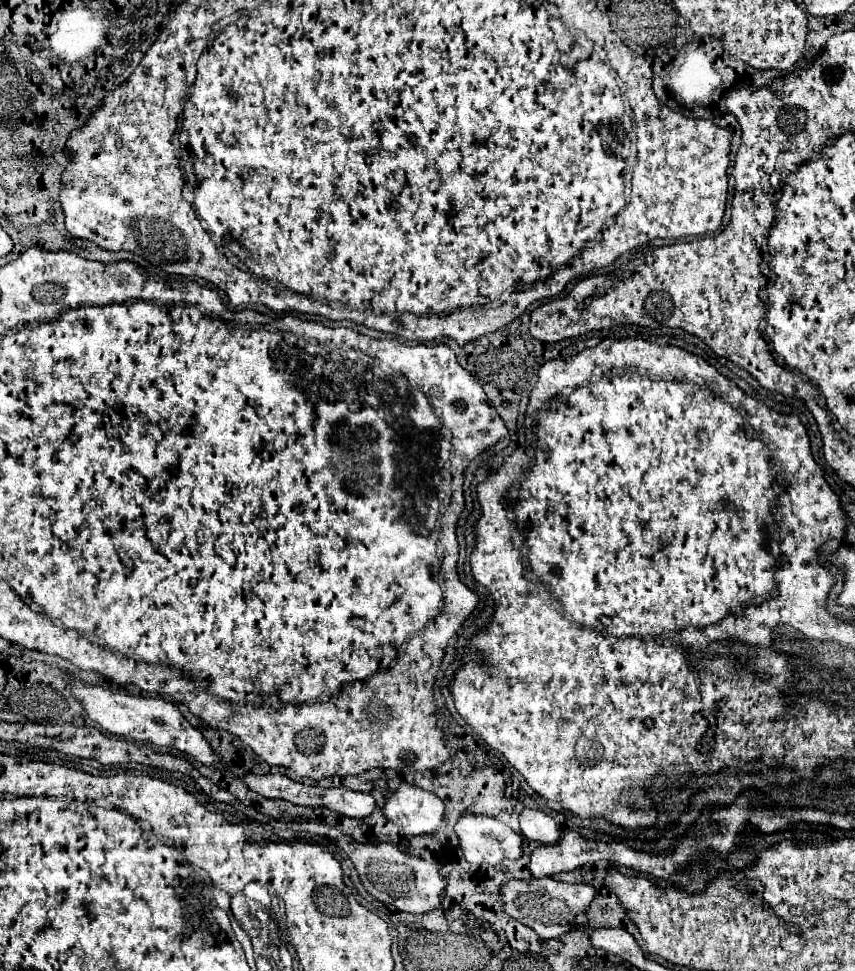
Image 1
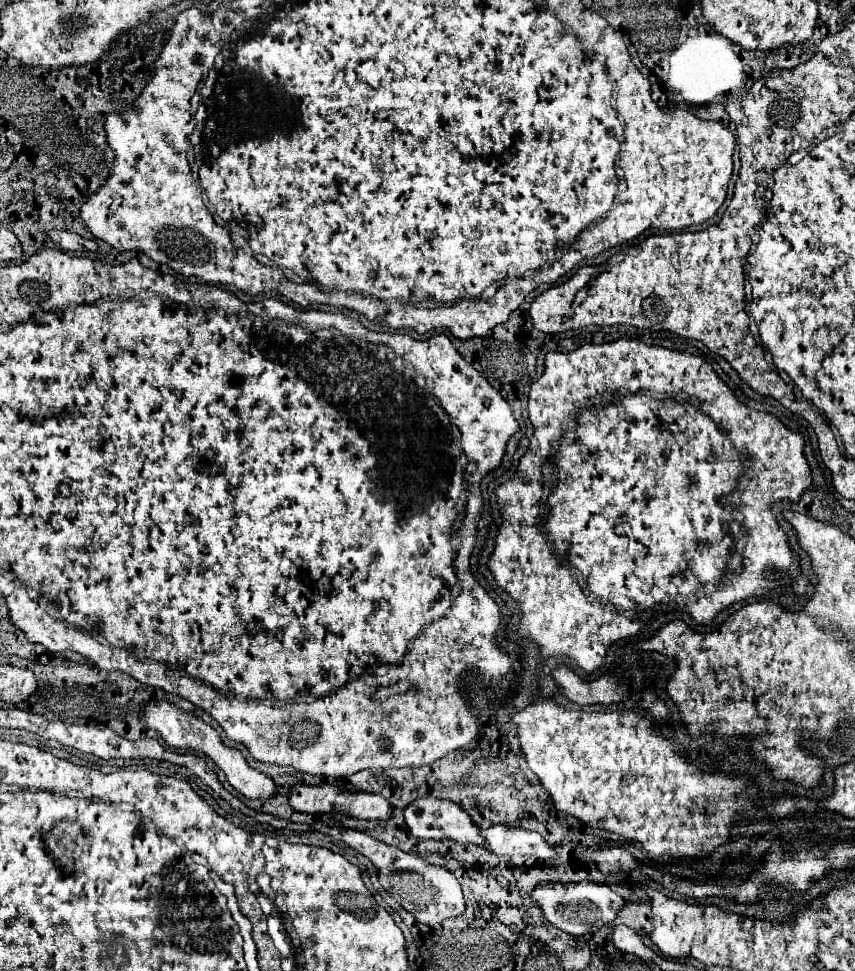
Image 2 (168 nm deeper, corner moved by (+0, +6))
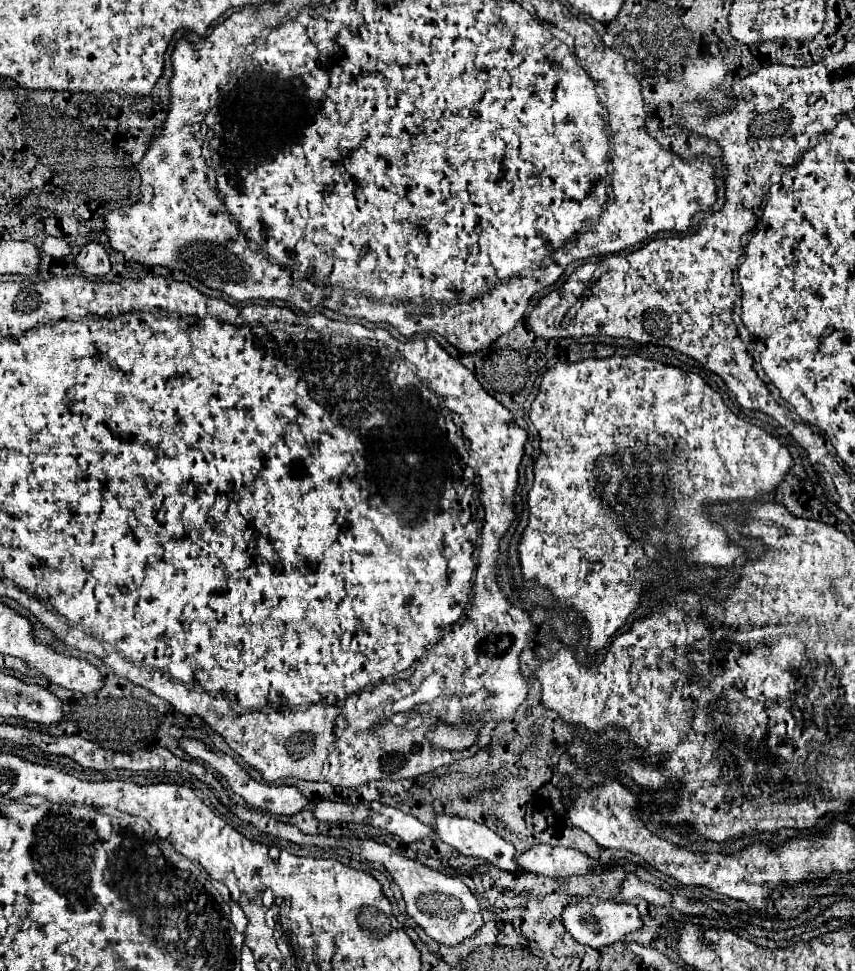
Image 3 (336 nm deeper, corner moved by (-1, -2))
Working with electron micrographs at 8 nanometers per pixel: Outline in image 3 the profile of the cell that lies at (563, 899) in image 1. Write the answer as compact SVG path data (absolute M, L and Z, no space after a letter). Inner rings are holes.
M589 896L589 898L577 898L577 902L573 902L571 906L567 906L563 910L563 926L567 928L567 932L571 932L571 936L577 942L599 950L599 948L611 946L615 942L623 942L629 932L635 932L643 926L643 920L641 920L637 908L631 904L603 902L599 898Z

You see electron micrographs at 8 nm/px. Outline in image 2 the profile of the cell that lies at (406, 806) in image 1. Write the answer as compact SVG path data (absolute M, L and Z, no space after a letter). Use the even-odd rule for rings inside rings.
M422 796L404 808L404 820L408 830L416 838L452 838L462 844L482 844L478 826L470 816L454 802Z

